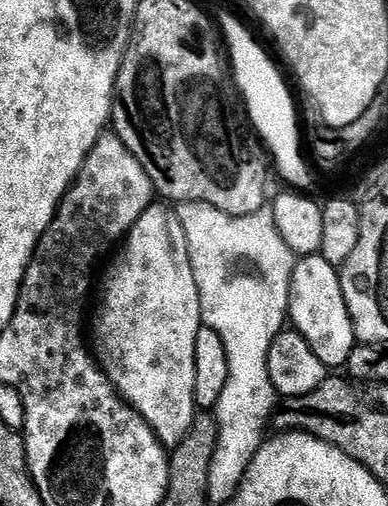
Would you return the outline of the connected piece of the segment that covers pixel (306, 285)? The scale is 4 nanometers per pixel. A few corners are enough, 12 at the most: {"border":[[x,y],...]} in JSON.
{"border":[[296,259],[290,323],[342,369],[357,345],[339,274]]}

